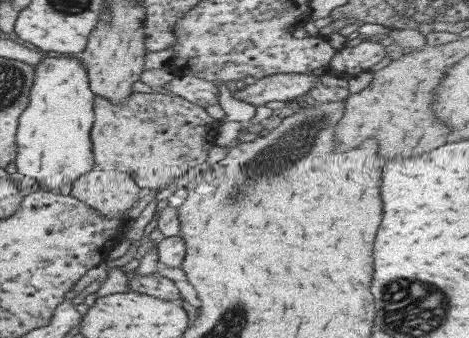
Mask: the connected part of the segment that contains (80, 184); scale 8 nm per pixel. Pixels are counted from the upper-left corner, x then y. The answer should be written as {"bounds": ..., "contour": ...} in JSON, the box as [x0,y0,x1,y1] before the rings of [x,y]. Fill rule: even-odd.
{"bounds":[70,169,140,219],"contour":[[[93,169],[78,175],[70,195],[92,207],[104,219],[123,217],[140,197],[140,187],[128,172]]]}

